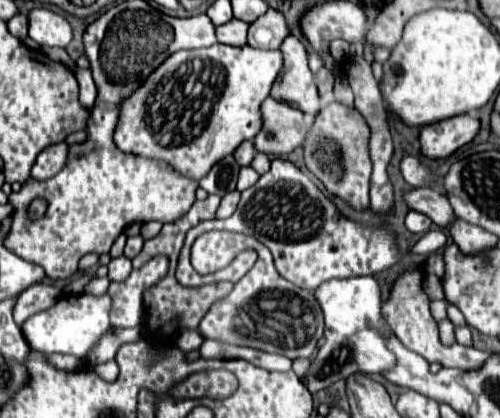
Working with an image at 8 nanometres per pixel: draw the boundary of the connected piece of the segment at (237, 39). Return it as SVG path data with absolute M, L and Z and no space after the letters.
M233 18L227 24L221 24L215 28L217 42L233 44L233 46L245 46L247 44L247 30L249 30L249 24Z

